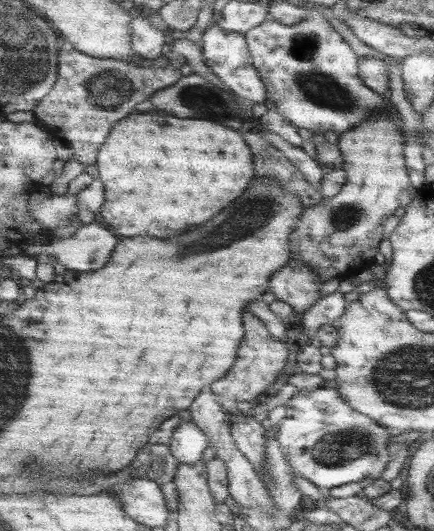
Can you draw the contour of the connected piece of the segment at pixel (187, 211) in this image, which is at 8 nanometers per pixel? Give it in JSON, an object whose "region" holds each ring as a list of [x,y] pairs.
{"region":[[[152,109],[148,113],[132,113],[120,121],[104,149],[100,149],[100,179],[106,185],[106,203],[102,207],[102,217],[108,227],[122,237],[150,235],[172,239],[188,233],[212,217],[216,217],[224,207],[234,203],[254,179],[252,153],[242,137],[242,133],[206,119],[180,119],[170,113]]]}

